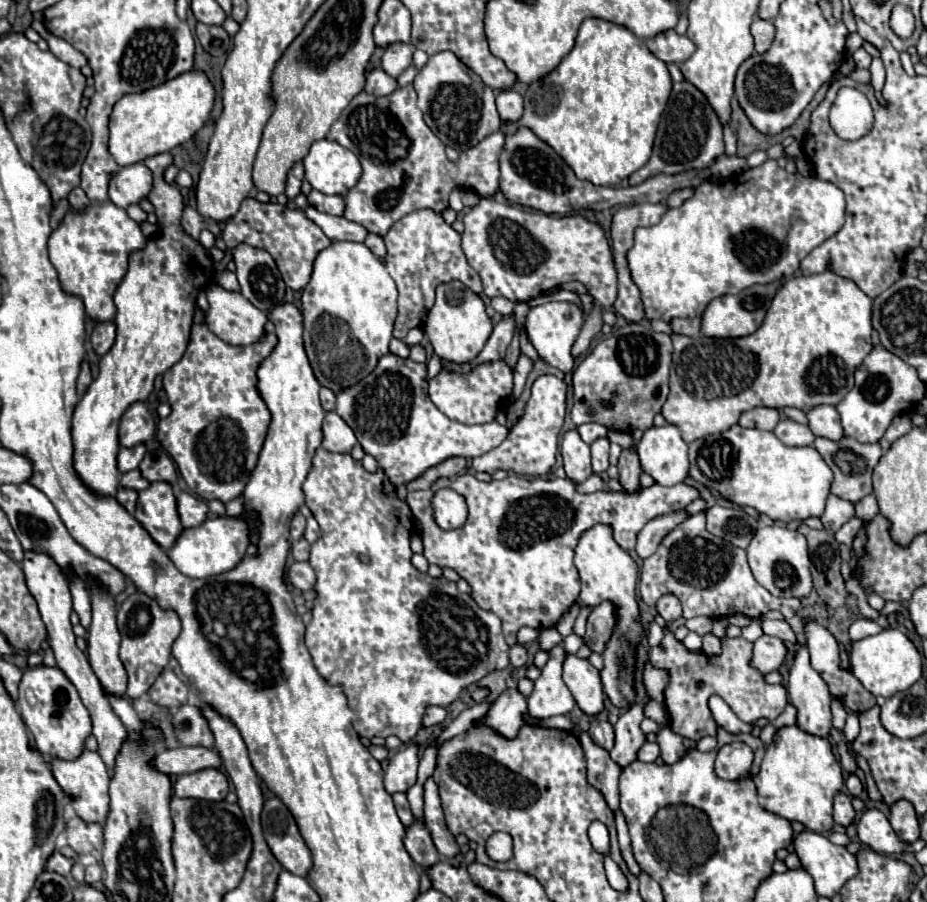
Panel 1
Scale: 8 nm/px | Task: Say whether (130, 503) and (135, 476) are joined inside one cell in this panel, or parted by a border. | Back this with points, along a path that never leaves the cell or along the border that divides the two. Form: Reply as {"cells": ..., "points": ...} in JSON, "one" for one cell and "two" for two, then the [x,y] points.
{"cells":"two","points":[[119,486],[135,489],[137,492],[139,492]]}

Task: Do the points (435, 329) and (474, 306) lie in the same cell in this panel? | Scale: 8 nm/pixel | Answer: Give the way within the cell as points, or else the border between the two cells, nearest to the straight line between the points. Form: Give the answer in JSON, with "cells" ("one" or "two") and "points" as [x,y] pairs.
{"cells":"one","points":[[465,322]]}

